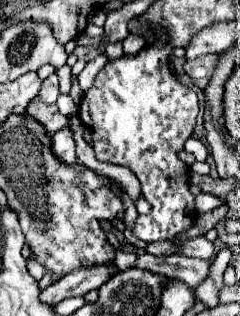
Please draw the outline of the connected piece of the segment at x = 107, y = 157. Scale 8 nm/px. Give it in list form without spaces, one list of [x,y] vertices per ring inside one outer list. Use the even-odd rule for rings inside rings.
[[[157,35],[157,41],[151,47],[145,47],[139,55],[109,61],[95,77],[93,85],[85,91],[79,107],[79,119],[93,133],[93,151],[97,161],[127,165],[141,181],[141,197],[151,205],[147,215],[139,215],[133,225],[133,235],[145,241],[167,240],[191,229],[195,219],[195,197],[189,191],[189,169],[177,157],[177,151],[183,149],[183,143],[193,133],[195,119],[199,113],[197,93],[185,85],[181,85],[169,71],[169,55],[171,45],[167,43],[167,35]]]

